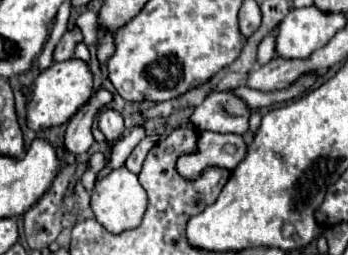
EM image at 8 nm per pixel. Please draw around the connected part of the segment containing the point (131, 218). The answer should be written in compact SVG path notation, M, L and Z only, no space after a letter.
M127 167L115 169L103 179L95 183L95 189L91 193L91 209L95 213L95 219L111 233L121 233L125 229L133 229L141 223L143 213L147 209L147 195L141 187L135 173L131 173Z

